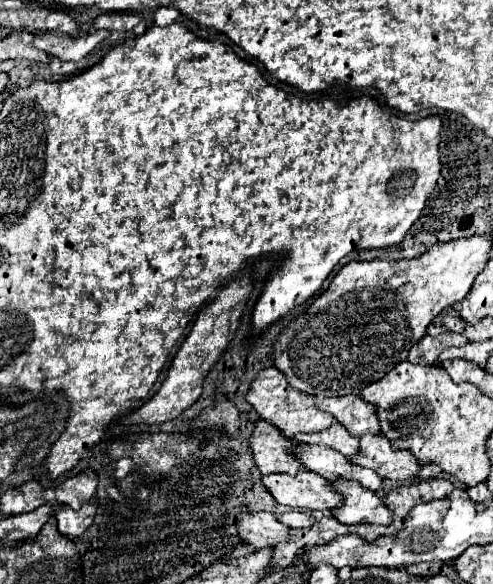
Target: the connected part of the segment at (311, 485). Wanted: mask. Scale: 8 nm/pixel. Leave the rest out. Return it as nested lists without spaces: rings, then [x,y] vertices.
[[[308,469],[292,475],[266,475],[262,477],[266,491],[274,497],[276,503],[288,507],[306,507],[312,511],[322,511],[330,515],[330,511],[342,505],[342,497],[334,493],[330,483],[318,473],[310,473]]]

